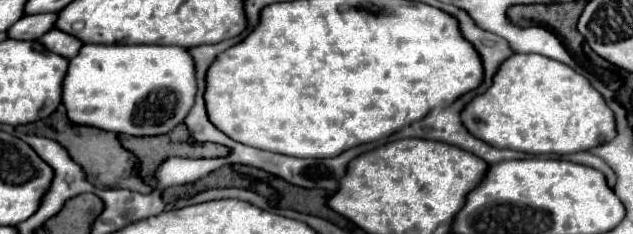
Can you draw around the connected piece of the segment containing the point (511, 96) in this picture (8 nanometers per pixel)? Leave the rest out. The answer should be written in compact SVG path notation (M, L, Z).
M514 53L502 61L498 73L492 77L492 85L484 95L474 97L462 109L460 117L462 125L466 125L474 137L500 149L514 149L530 155L568 155L576 151L588 151L616 137L614 113L606 107L602 95L592 89L588 79L564 63L532 53Z

